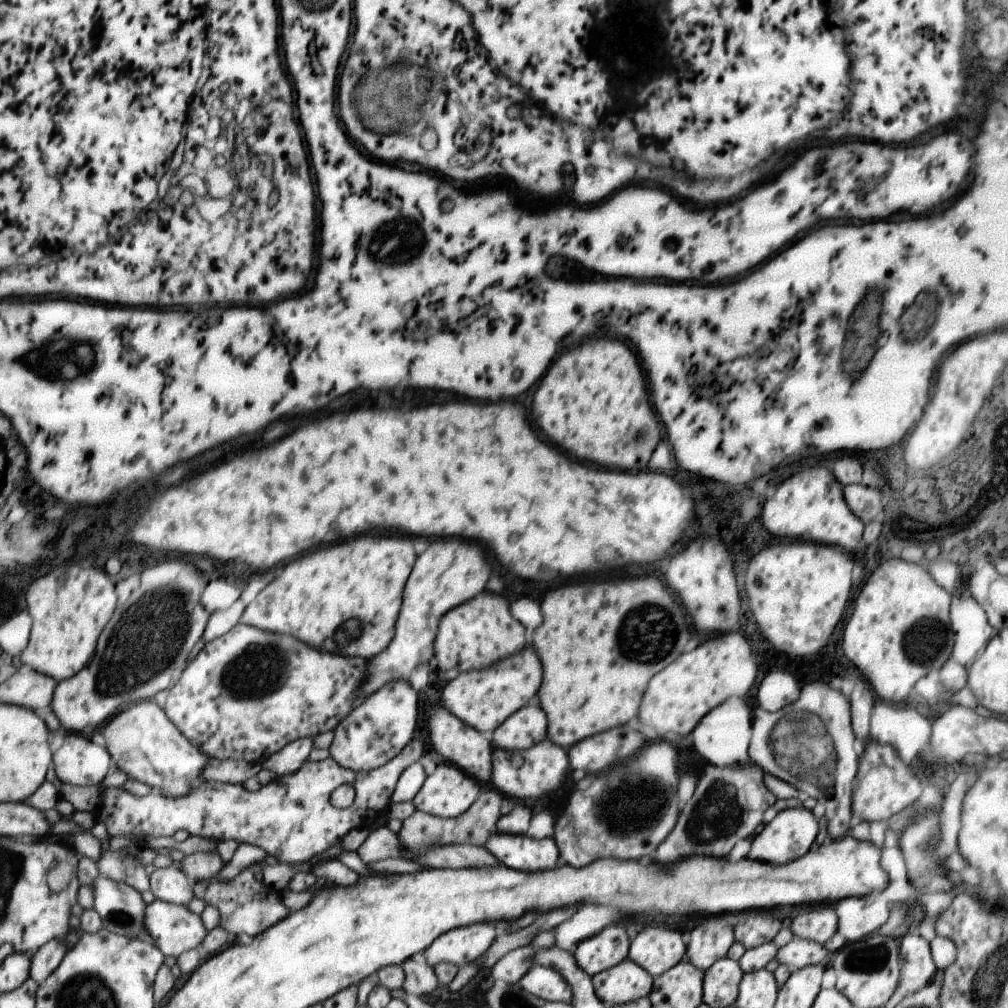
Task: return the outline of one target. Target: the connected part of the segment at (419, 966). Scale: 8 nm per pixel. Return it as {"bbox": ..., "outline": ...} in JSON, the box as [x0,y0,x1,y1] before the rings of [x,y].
{"bbox":[401,956,438,997],"outline":[[[409,956],[405,962],[401,962],[404,969],[404,983],[401,990],[405,994],[425,997],[438,984],[433,968],[425,964],[421,956]]]}

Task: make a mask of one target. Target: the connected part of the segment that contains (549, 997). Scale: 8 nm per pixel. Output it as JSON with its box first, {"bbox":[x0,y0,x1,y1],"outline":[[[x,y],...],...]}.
{"bbox":[517,964,572,1004],"outline":[[[533,964],[517,986],[548,1002],[571,1004],[572,988],[562,974],[552,967]]]}

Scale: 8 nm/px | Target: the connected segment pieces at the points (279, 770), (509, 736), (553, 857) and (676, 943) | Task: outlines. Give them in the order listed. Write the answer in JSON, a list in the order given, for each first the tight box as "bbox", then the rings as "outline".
[{"bbox":[261,738,314,777],"outline":[[[313,738],[296,740],[275,755],[270,756],[261,764],[262,769],[273,772],[277,777],[295,774],[310,760],[310,754],[314,748]]]},{"bbox":[488,706,547,751],"outline":[[[525,706],[521,712],[508,716],[495,731],[488,735],[493,749],[524,751],[547,738],[545,716],[539,706]]]},{"bbox":[483,831,559,872],"outline":[[[494,831],[483,846],[507,868],[517,868],[521,872],[543,872],[557,868],[559,850],[551,838],[529,840],[525,836],[495,834]]]},{"bbox":[629,926,685,978],"outline":[[[645,926],[629,947],[629,961],[655,978],[675,967],[685,954],[685,944],[671,926]]]}]

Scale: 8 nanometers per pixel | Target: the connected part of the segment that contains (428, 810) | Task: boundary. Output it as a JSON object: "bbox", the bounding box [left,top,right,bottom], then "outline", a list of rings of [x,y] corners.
{"bbox":[410,762,479,819],"outline":[[[444,762],[444,764],[437,765],[431,775],[425,777],[425,780],[421,783],[419,792],[410,801],[415,806],[415,811],[448,819],[459,816],[467,811],[472,806],[477,792],[479,792],[479,786],[477,786],[475,780],[471,780],[467,776],[467,773],[463,774],[463,770],[457,770],[453,766],[445,766]]]}

